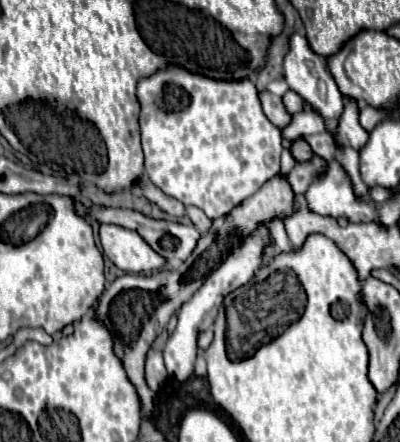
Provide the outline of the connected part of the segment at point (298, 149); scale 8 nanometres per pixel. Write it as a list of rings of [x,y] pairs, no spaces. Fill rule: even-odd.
[[[302,137],[292,141],[292,145],[290,145],[290,153],[292,153],[292,157],[294,157],[296,163],[308,163],[308,161],[314,159],[314,151],[312,151],[310,143],[308,143],[306,139],[302,139]]]

